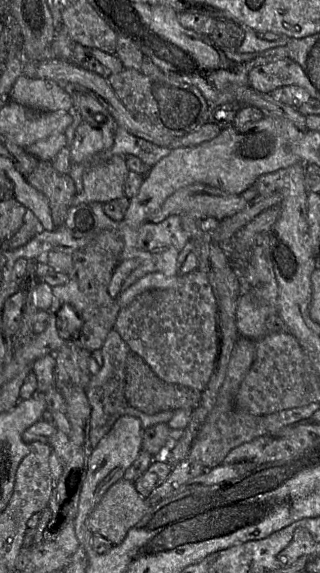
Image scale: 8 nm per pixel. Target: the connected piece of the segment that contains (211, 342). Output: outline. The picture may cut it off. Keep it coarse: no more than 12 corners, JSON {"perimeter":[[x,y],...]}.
{"perimeter":[[197,269],[121,308],[114,329],[164,382],[203,392],[218,306]]}

